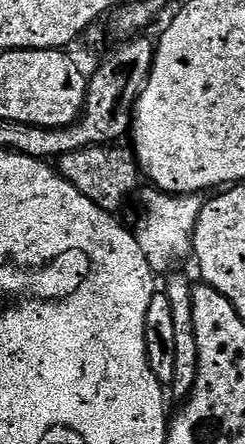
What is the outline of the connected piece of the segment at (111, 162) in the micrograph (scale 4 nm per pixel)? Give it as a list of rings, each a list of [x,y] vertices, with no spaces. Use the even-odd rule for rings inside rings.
[[[100,144],[83,150],[71,150],[71,154],[56,157],[55,167],[71,186],[79,190],[95,206],[99,206],[110,214],[120,213],[120,208],[129,200],[133,191],[138,191],[137,183],[143,180],[143,173],[137,165],[137,157],[133,155],[132,147]],[[137,188],[137,189],[136,189]]]

